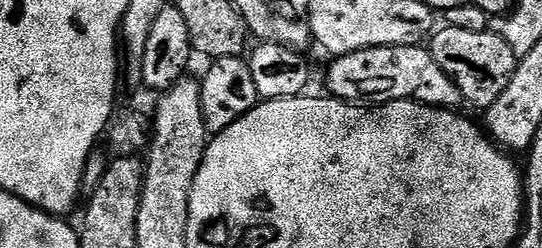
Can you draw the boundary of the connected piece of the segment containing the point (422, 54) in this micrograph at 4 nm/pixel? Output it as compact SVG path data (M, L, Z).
M423 45L405 47L373 47L365 51L336 57L327 69L330 96L357 105L384 105L390 101L419 101L439 109L458 110L464 104L458 87L437 67L430 48Z

